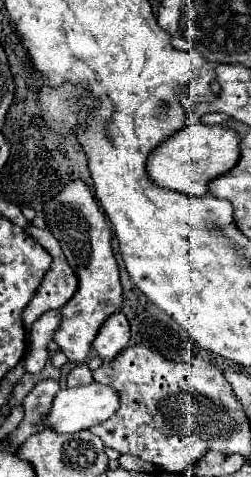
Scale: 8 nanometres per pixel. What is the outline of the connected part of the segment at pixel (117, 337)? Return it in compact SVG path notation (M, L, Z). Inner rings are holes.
M123 313L111 315L101 331L97 333L97 339L93 341L93 349L103 361L113 361L129 343L129 323Z

